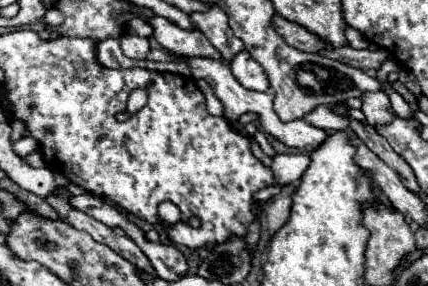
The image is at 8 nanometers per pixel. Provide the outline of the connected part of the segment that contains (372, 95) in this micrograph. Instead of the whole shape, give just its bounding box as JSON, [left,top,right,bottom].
[361,92,395,126]

